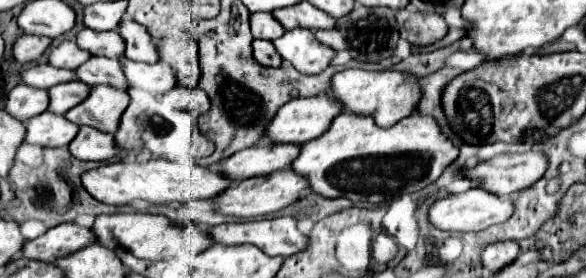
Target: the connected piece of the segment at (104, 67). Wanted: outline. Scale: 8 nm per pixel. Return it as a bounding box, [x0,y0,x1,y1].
[76,57,128,91]

